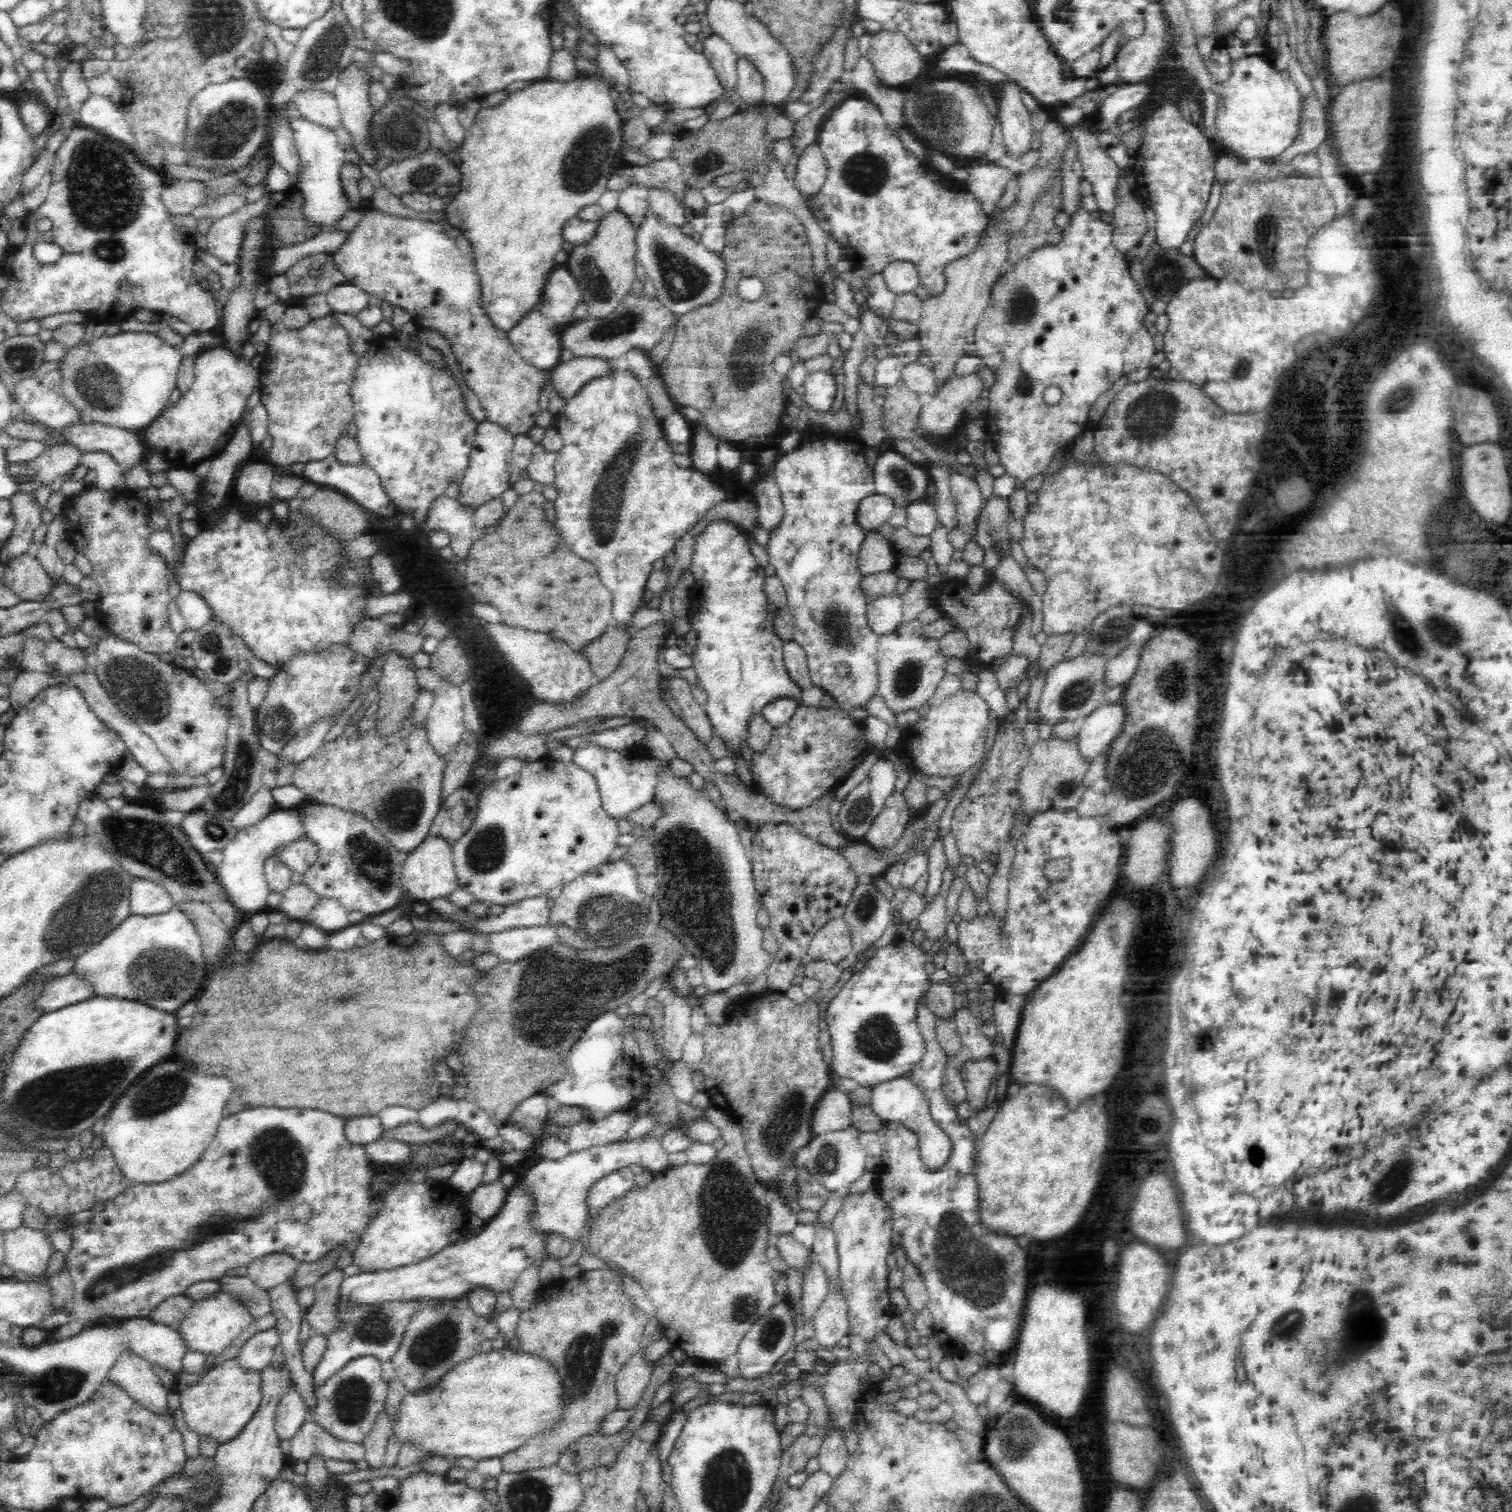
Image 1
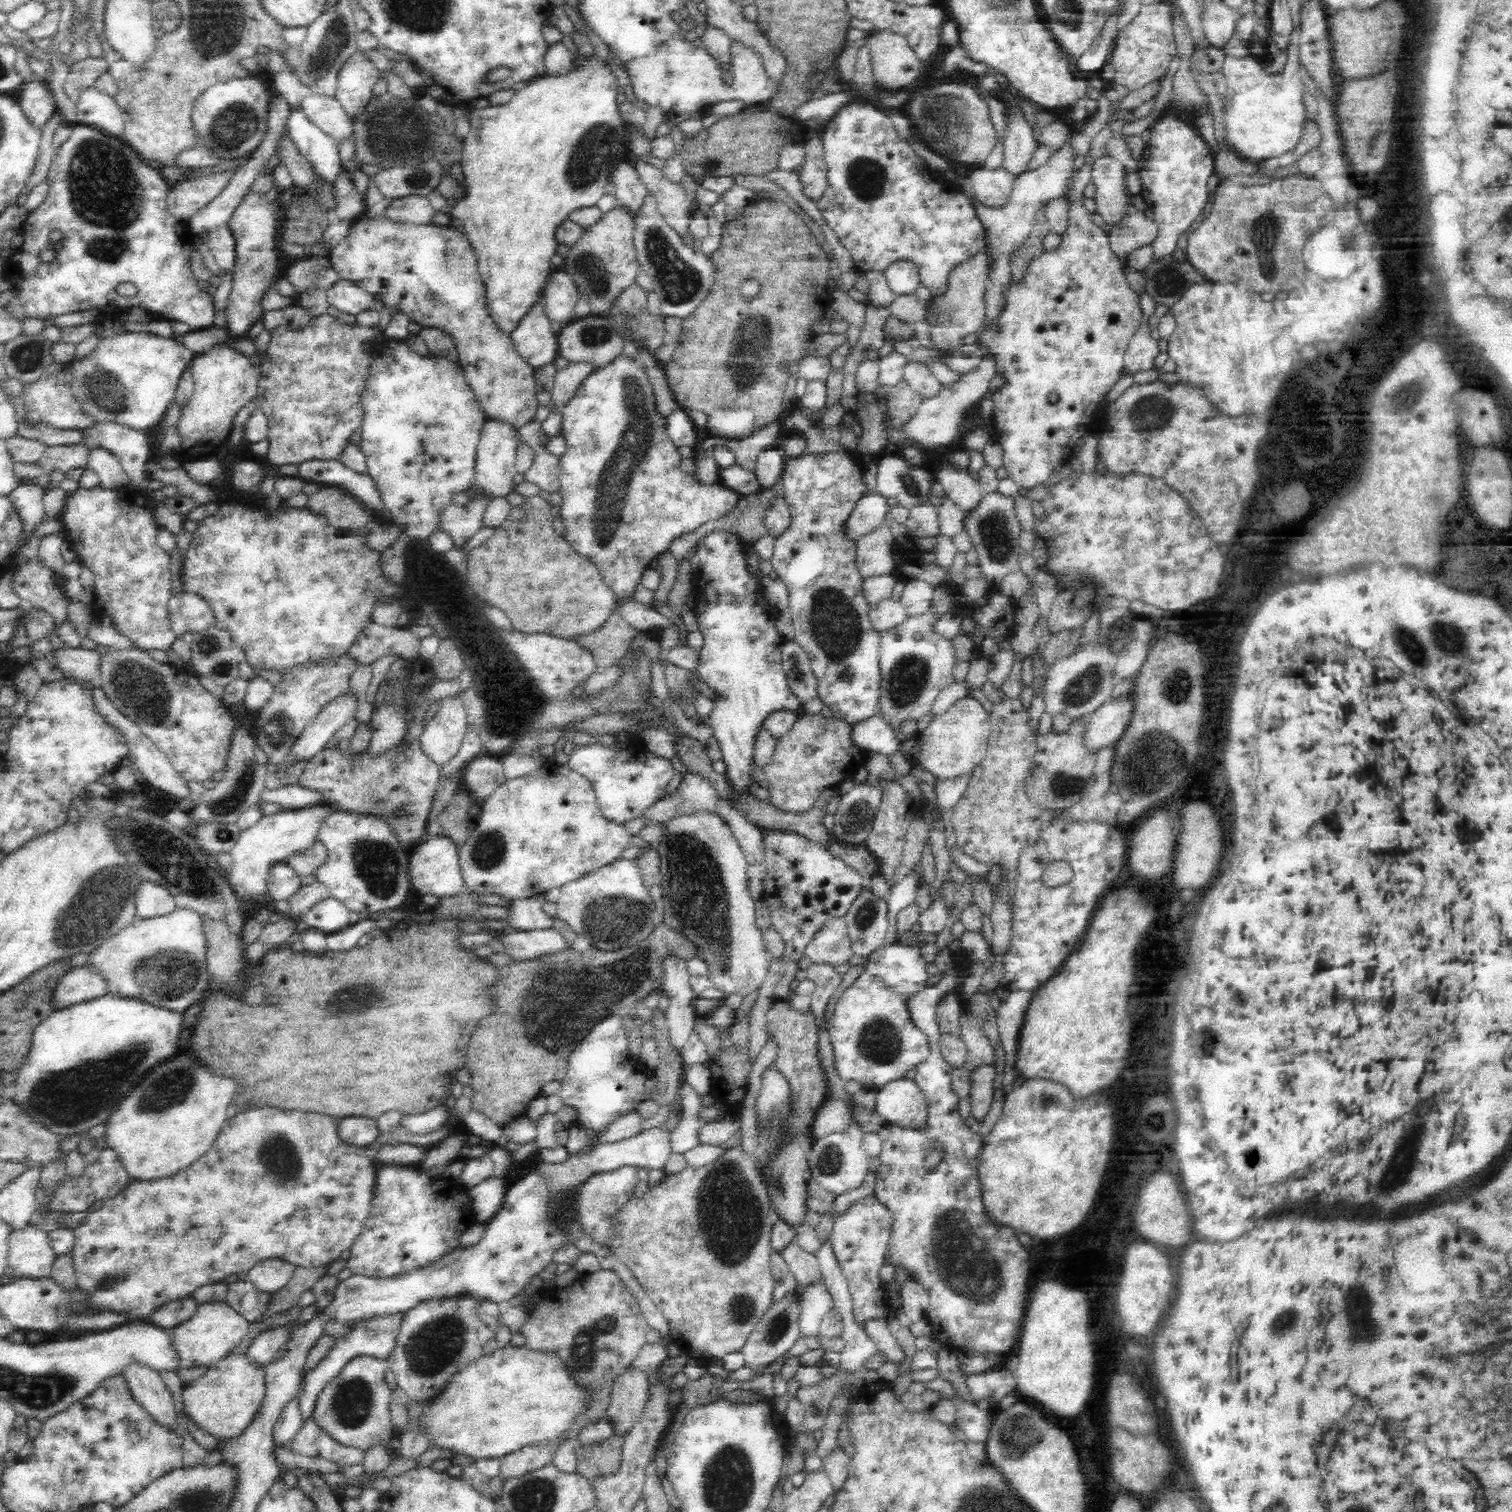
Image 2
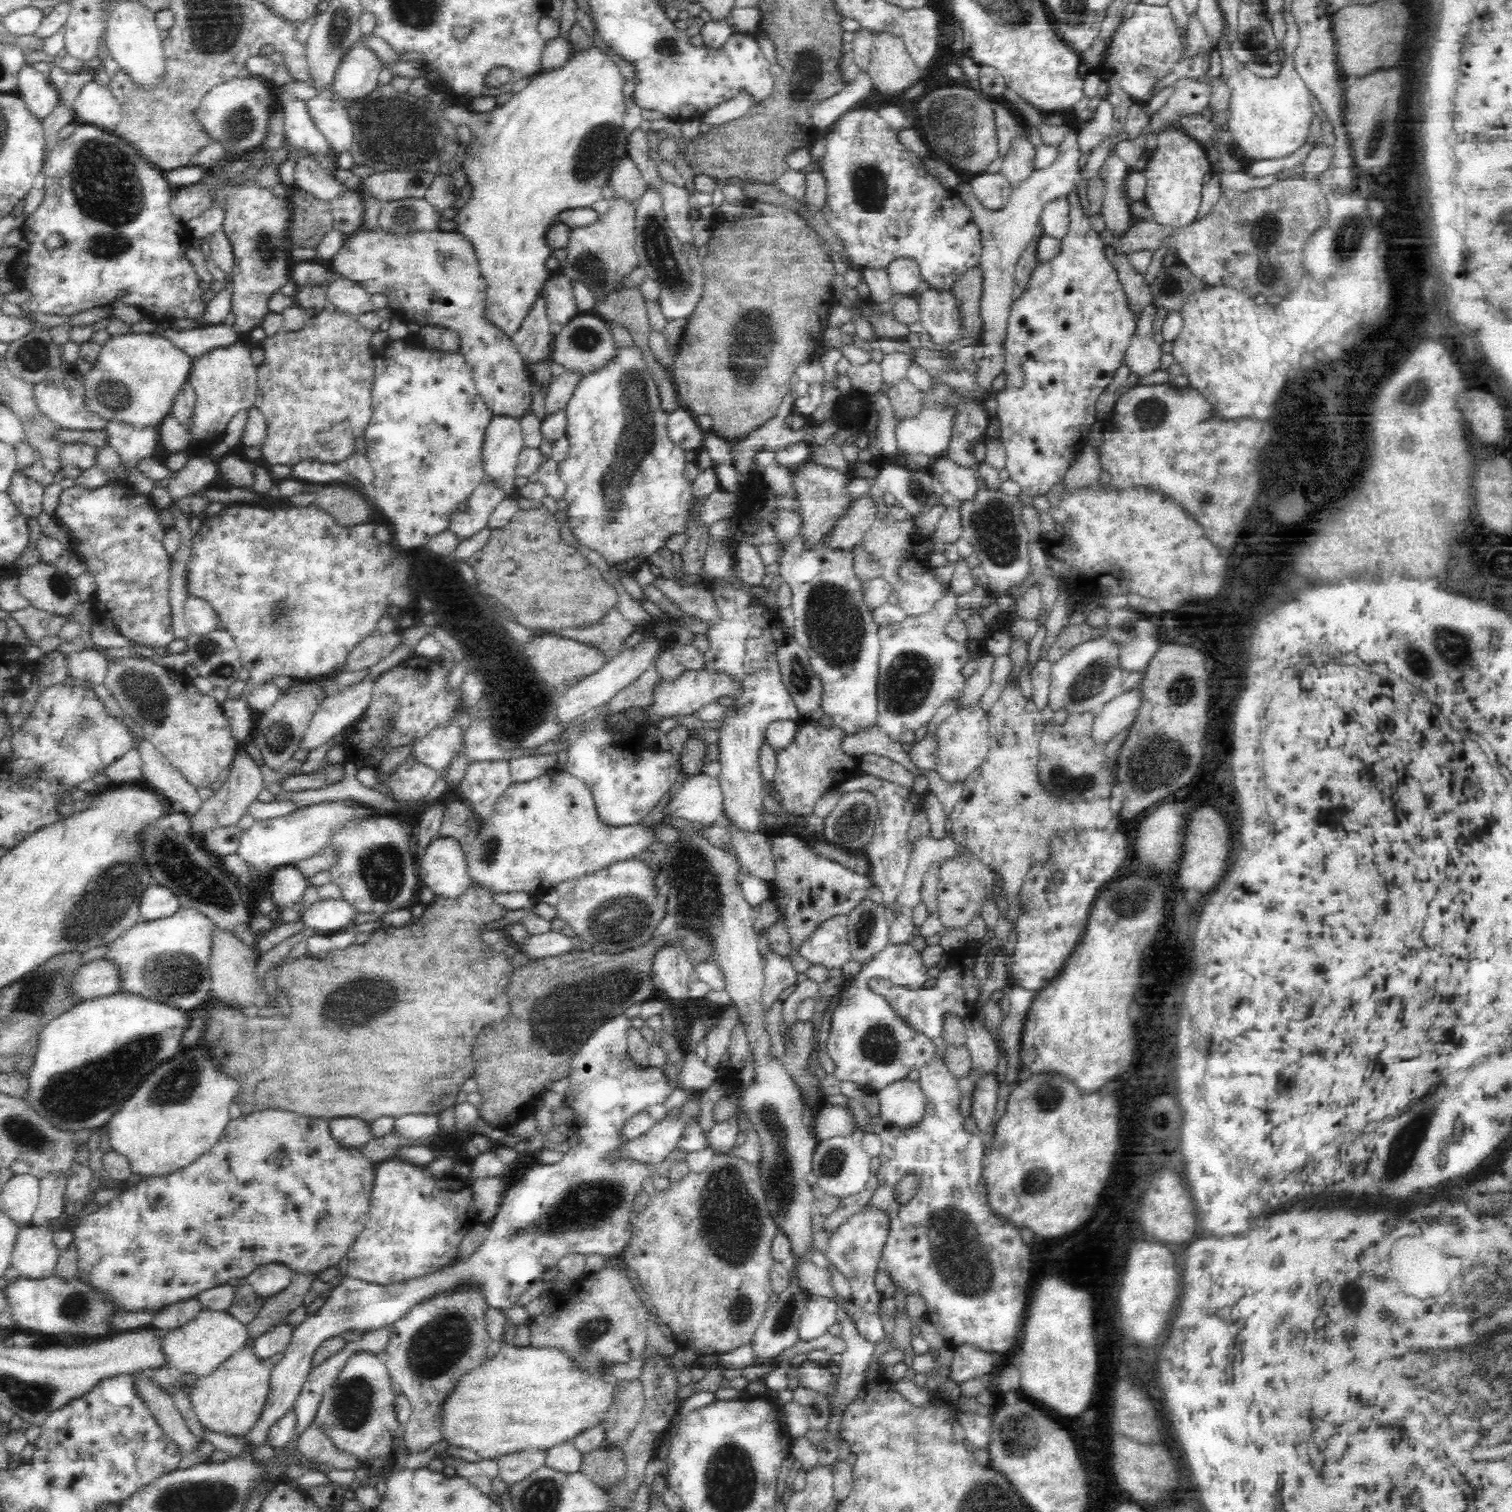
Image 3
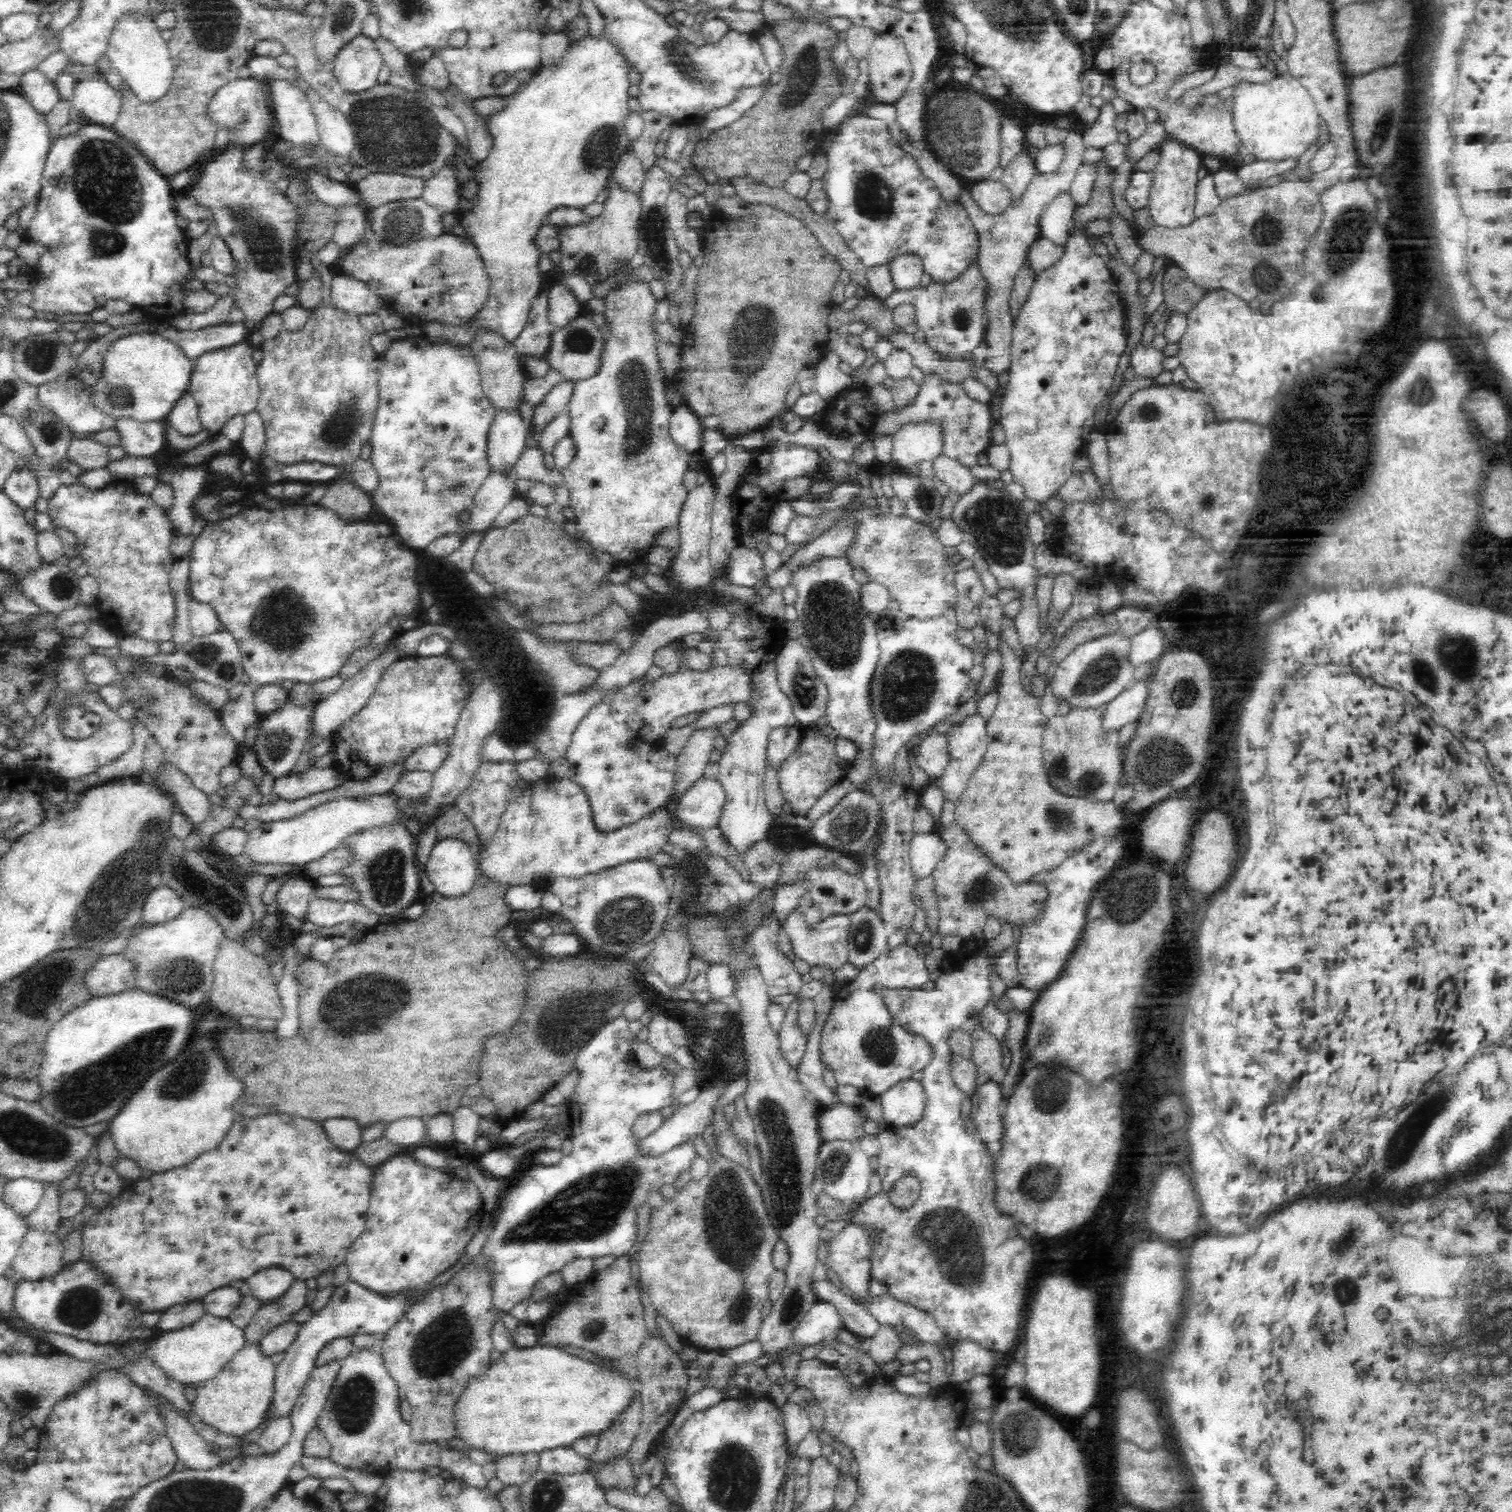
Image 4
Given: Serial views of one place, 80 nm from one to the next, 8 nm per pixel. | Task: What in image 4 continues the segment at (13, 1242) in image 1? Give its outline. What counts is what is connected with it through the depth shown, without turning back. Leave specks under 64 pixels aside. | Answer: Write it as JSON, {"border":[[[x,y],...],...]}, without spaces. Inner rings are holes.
{"border":[[[28,1227],[11,1268],[24,1280],[52,1277],[61,1271],[63,1251],[55,1233]]]}

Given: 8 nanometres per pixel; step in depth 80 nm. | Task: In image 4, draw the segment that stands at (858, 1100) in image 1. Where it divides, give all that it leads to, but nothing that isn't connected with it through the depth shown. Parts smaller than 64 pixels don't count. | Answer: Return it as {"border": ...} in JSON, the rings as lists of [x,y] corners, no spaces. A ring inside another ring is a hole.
{"border":[[[842,1102],[833,1107],[823,1107],[819,1109],[816,1118],[818,1134],[823,1141],[860,1138],[864,1134],[862,1115],[857,1107]]]}

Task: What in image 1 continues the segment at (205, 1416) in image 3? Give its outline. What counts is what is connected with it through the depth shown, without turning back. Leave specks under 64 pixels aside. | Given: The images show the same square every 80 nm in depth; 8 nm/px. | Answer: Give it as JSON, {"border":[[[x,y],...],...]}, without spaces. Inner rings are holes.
{"border":[[[229,1359],[178,1394],[178,1412],[186,1429],[222,1444],[236,1438],[258,1410],[262,1400],[261,1374],[246,1372]]]}

